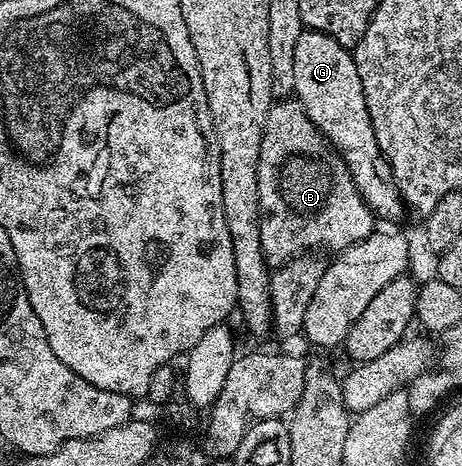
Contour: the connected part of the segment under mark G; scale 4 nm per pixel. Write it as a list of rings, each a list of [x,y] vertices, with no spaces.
[[[302,29],[299,41],[295,43],[295,84],[293,94],[300,102],[303,112],[323,132],[323,136],[340,154],[355,180],[355,188],[373,210],[378,219],[397,218],[406,213],[405,199],[393,178],[393,169],[375,140],[375,128],[367,110],[363,84],[355,68],[350,47],[331,40],[318,30]]]

